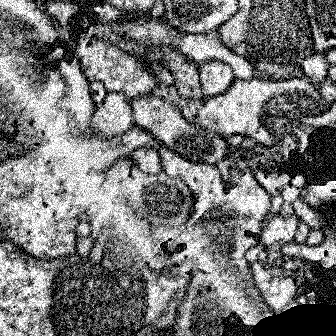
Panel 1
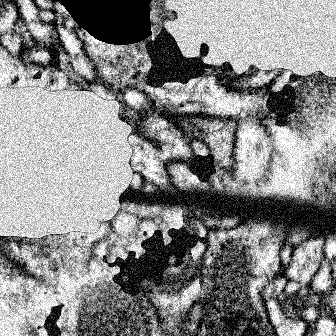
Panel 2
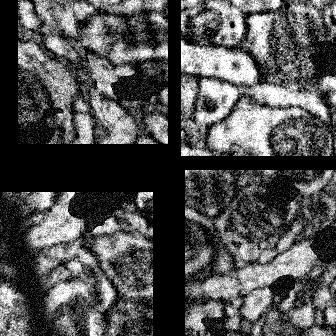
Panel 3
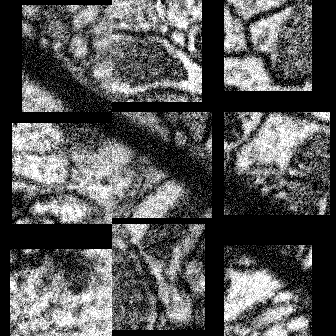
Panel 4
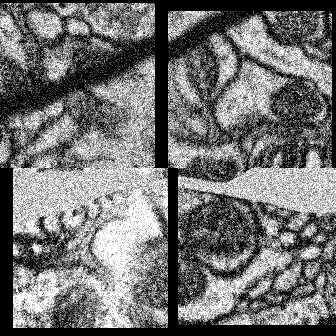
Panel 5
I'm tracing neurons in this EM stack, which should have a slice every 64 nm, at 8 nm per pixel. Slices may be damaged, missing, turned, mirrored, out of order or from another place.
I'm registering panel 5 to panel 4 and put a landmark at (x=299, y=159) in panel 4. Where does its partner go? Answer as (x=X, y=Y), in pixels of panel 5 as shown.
(x=273, y=107)

